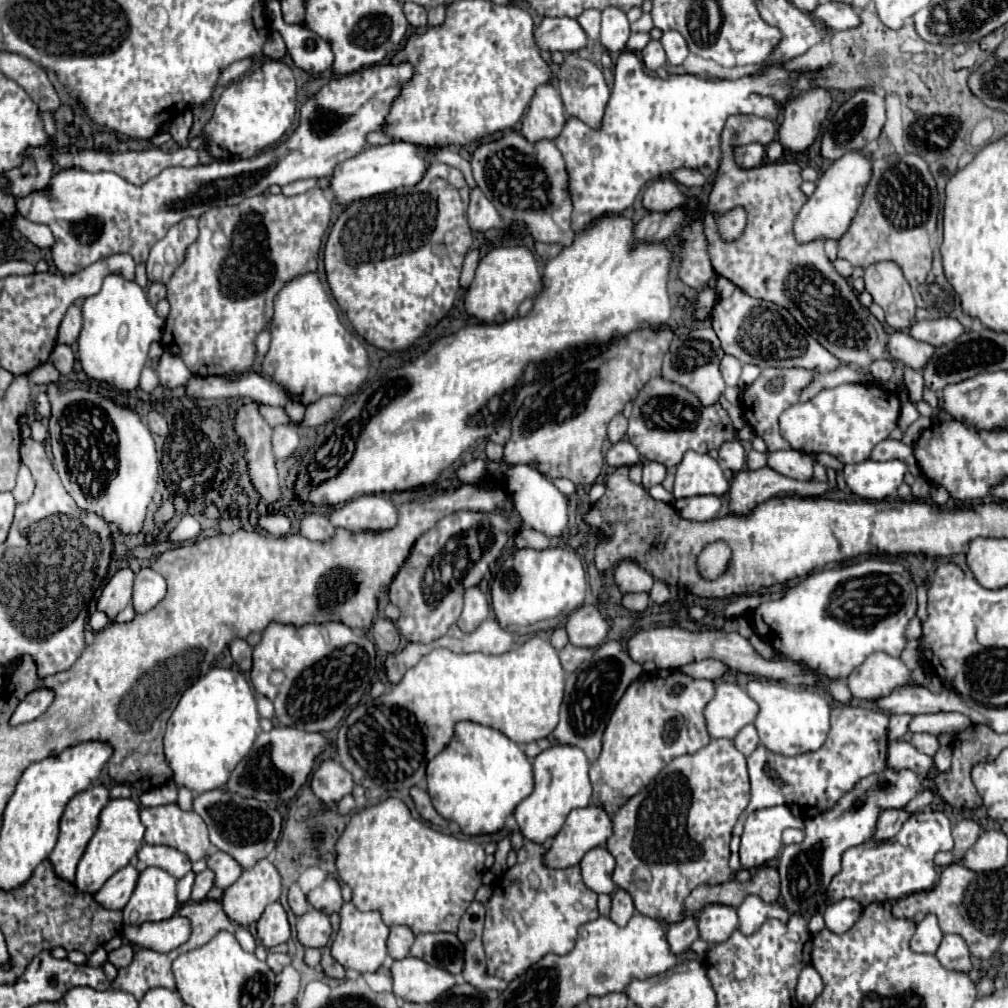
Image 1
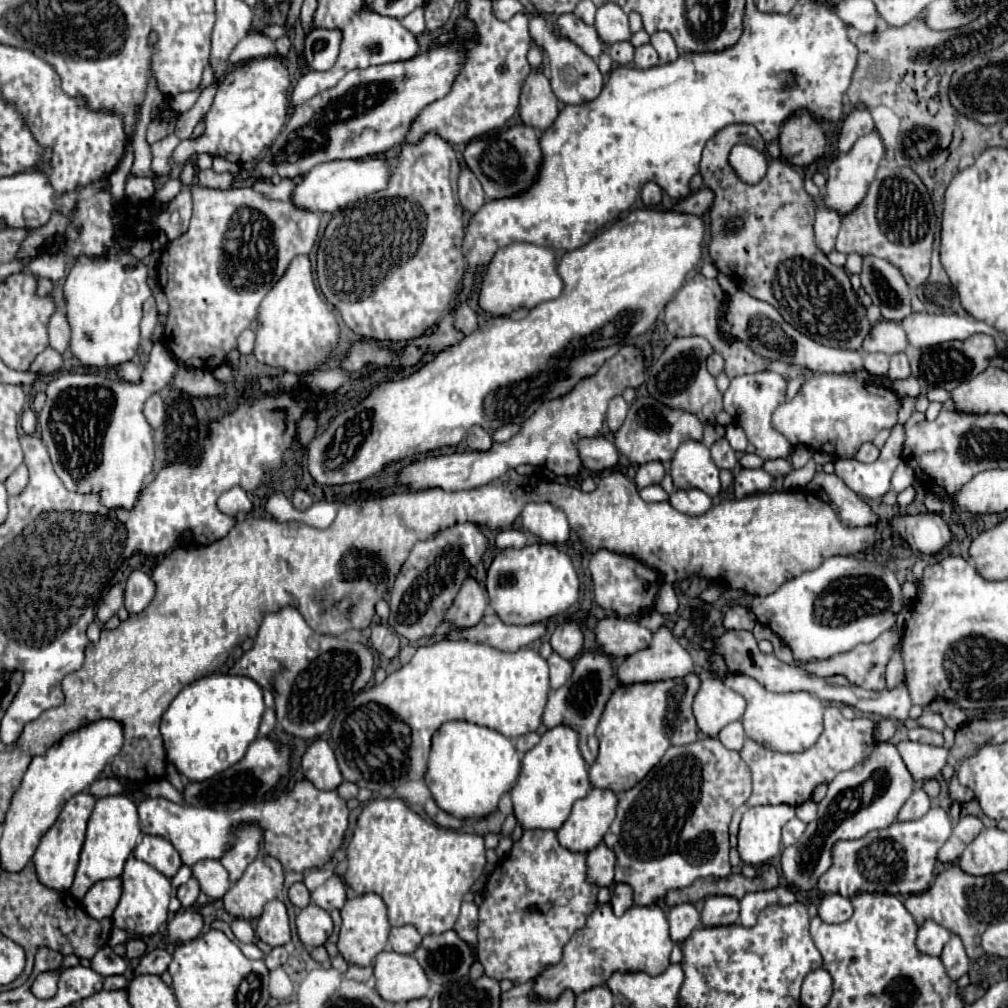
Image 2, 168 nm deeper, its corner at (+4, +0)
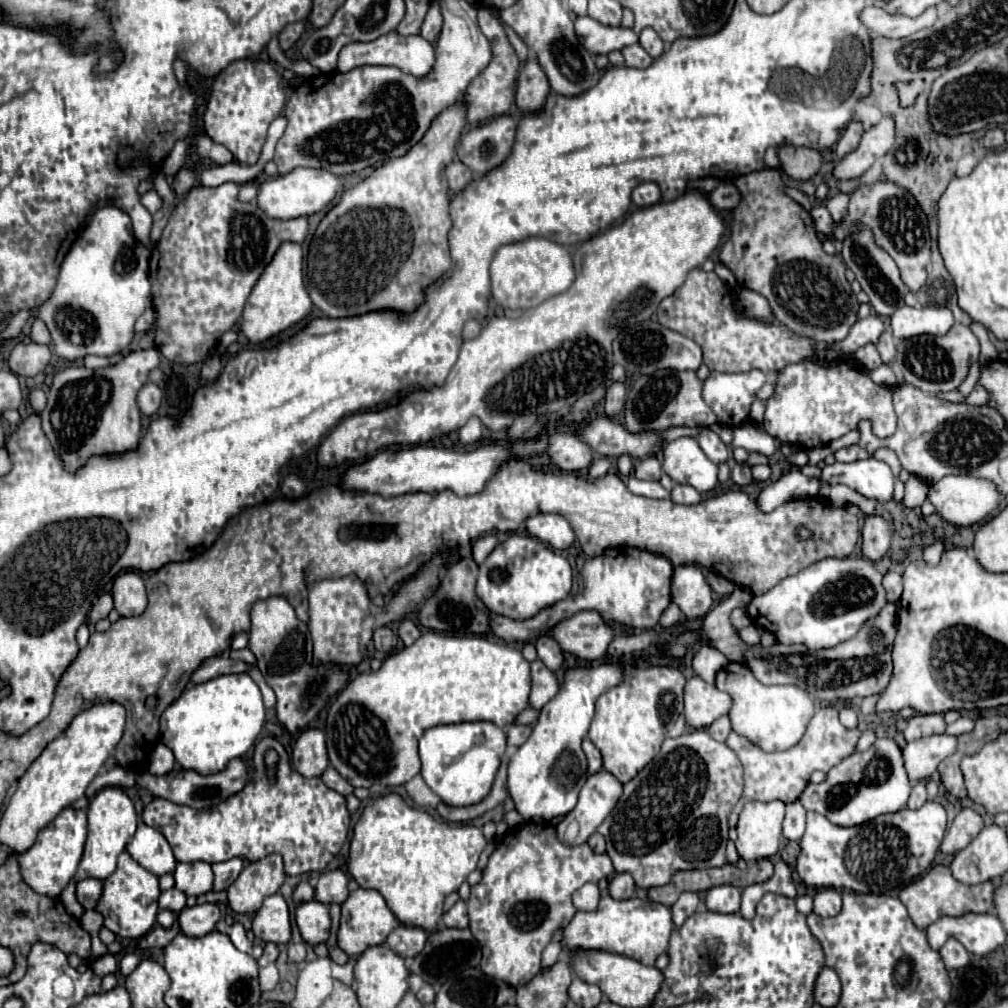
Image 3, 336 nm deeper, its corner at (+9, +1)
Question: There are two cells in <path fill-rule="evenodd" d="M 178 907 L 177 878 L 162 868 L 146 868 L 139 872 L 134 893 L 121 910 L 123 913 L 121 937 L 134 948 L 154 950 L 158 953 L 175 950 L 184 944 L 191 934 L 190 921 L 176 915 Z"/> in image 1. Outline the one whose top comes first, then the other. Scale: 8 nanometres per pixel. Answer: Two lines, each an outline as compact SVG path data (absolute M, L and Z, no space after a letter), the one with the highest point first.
M150 867L139 872L132 897L121 910L123 925L168 920L177 913L177 878L162 868Z
M172 916L160 922L123 925L121 937L134 948L168 953L180 947L191 934L190 921L183 916Z

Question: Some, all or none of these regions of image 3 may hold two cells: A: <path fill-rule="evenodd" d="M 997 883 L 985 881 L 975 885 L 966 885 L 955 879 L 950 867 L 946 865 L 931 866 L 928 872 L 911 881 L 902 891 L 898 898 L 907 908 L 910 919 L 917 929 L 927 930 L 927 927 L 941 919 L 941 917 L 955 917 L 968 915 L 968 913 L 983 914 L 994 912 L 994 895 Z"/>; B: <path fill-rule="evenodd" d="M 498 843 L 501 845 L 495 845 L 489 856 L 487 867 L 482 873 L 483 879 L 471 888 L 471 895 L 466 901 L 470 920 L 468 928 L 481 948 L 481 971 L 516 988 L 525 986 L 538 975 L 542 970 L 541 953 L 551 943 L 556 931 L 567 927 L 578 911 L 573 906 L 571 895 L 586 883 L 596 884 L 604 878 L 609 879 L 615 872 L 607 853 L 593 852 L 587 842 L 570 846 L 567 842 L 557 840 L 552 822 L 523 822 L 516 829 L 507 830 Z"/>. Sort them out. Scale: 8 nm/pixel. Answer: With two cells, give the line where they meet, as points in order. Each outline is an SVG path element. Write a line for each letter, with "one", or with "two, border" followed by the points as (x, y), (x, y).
A: one
B: one

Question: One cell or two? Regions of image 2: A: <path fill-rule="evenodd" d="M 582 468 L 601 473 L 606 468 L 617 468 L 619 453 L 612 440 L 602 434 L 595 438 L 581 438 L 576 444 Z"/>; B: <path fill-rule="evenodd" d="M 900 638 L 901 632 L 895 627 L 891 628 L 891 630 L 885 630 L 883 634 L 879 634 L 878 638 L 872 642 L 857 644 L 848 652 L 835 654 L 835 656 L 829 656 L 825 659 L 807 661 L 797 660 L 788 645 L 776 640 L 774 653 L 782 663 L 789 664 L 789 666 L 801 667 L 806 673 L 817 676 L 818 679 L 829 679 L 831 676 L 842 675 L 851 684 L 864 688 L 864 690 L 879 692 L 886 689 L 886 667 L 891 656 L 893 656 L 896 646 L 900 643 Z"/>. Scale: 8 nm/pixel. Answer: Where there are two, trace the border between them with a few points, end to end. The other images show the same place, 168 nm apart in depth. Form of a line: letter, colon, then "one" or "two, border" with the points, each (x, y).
A: one
B: one

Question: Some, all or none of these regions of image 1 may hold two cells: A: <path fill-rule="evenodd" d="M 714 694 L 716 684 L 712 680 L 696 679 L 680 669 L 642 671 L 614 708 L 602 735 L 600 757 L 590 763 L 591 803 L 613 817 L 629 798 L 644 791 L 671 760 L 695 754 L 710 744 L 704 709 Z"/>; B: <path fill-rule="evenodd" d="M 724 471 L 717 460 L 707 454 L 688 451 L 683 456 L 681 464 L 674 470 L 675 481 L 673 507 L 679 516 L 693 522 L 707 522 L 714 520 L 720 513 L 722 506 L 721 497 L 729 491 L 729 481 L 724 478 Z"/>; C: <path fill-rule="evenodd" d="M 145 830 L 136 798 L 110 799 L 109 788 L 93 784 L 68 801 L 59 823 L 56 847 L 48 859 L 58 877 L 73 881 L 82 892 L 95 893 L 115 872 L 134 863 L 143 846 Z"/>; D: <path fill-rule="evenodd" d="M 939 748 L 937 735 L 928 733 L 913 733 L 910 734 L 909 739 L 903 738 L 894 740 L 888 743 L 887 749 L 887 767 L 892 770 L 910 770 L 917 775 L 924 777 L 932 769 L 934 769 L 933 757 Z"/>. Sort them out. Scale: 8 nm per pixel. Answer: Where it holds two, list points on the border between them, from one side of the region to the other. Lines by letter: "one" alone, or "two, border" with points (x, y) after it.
A: one
B: two, border (720, 497), (709, 493), (682, 497), (675, 500)
C: two, border (111, 799), (101, 810), (99, 823), (87, 842), (81, 858), (77, 862), (73, 880)
D: two, border (909, 739), (917, 749), (932, 757)

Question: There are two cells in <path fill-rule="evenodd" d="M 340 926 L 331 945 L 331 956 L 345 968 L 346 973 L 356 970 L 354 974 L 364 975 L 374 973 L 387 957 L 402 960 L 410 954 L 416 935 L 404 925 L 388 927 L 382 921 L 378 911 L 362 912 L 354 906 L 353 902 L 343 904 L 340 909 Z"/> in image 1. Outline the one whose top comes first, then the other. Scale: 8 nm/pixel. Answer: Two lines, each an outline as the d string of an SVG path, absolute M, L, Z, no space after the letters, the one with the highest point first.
M353 902L343 904L340 909L340 926L331 945L331 956L345 968L346 973L356 970L354 974L374 973L389 957L386 941L389 927L384 924L378 911L362 912Z
M407 926L389 927L389 935L386 941L389 957L394 960L402 960L402 958L408 957L414 939L416 939L416 935Z

